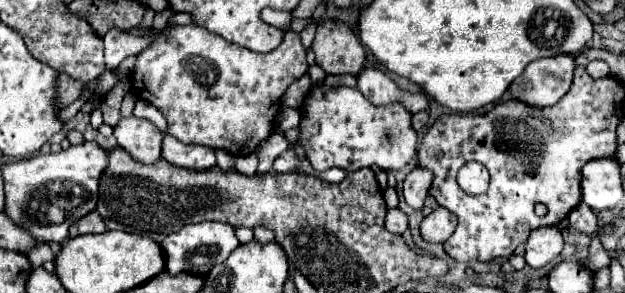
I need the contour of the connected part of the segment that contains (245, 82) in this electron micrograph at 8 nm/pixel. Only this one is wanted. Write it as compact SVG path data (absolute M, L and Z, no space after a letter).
M187 24L173 26L167 32L157 32L163 36L145 48L135 62L131 74L133 92L151 102L167 120L167 132L181 140L183 144L201 144L213 150L225 150L231 156L253 154L263 140L267 140L275 130L275 116L281 110L281 96L291 82L301 78L307 72L305 48L297 32L285 32L281 46L269 54L257 54L239 44L227 42L209 30Z

